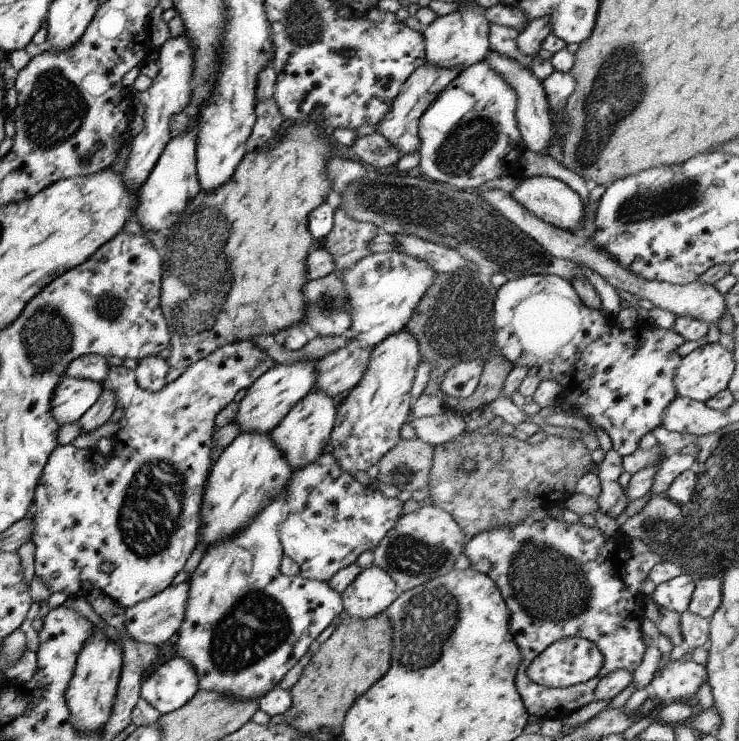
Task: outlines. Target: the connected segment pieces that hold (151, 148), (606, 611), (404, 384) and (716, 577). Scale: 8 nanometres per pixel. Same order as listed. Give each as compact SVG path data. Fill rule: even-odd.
M186 36L170 38L160 48L157 57L160 62L158 76L152 81L151 87L144 92L138 91L135 98L144 104L144 128L130 141L131 151L122 173L124 184L137 194L139 188L147 181L154 165L170 139L170 120L174 114L186 110L192 96L192 72L194 72L194 48Z
M549 516L536 522L528 520L518 526L490 528L486 532L473 536L465 544L463 554L470 560L471 568L489 576L498 585L506 601L508 612L510 612L508 628L522 656L518 674L516 674L516 688L530 715L538 716L539 720L562 721L576 710L596 700L594 690L600 680L610 672L628 670L633 674L636 673L647 647L644 640L641 640L641 624L645 618L644 600L646 598L641 592L642 584L644 580L649 579L648 572L659 562L665 561L662 555L652 552L641 541L642 537L638 534L634 539L620 529L616 536L607 538L597 527L591 528L581 521L568 524L564 520L556 520ZM570 637L590 640L598 646L603 656L602 670L598 676L591 678L588 682L563 689L534 684L526 674L530 663L554 642Z
M407 329L386 336L380 344L373 347L364 376L358 380L358 384L354 385L347 394L340 398L336 422L334 422L334 428L330 434L329 444L332 445L332 456L344 472L350 472L354 475L356 472L362 472L362 470L367 471L368 468L376 465L382 456L390 452L395 444L398 444L401 439L400 430L406 424L406 418L410 414L412 404L410 390L412 390L415 372L420 363L421 356L418 342Z
M719 573L701 577L695 582L695 589L687 610L696 616L710 619L722 602L722 580Z

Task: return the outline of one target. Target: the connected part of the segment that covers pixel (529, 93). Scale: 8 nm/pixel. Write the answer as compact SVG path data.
M490 50L484 60L490 68L494 69L494 72L504 78L504 82L508 82L514 88L514 92L518 96L515 115L518 121L518 130L520 130L526 147L532 152L544 153L546 146L550 146L554 134L552 134L552 120L548 116L548 102L546 102L542 81L537 79L530 69L524 68L520 62L508 58L506 54L498 54L498 52Z

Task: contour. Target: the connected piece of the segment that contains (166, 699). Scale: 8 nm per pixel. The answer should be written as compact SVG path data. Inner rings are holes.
M176 655L175 658L159 665L150 676L144 677L141 688L141 696L163 715L184 706L199 691L198 674L194 672L194 666L188 660L182 660Z

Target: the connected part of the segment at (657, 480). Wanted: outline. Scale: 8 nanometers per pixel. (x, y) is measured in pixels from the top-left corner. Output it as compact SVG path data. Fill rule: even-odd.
M672 453L662 457L662 462L658 464L658 472L652 480L652 488L650 488L652 496L665 495L670 484L674 482L674 478L682 474L684 470L694 469L695 462L694 456L681 453Z

